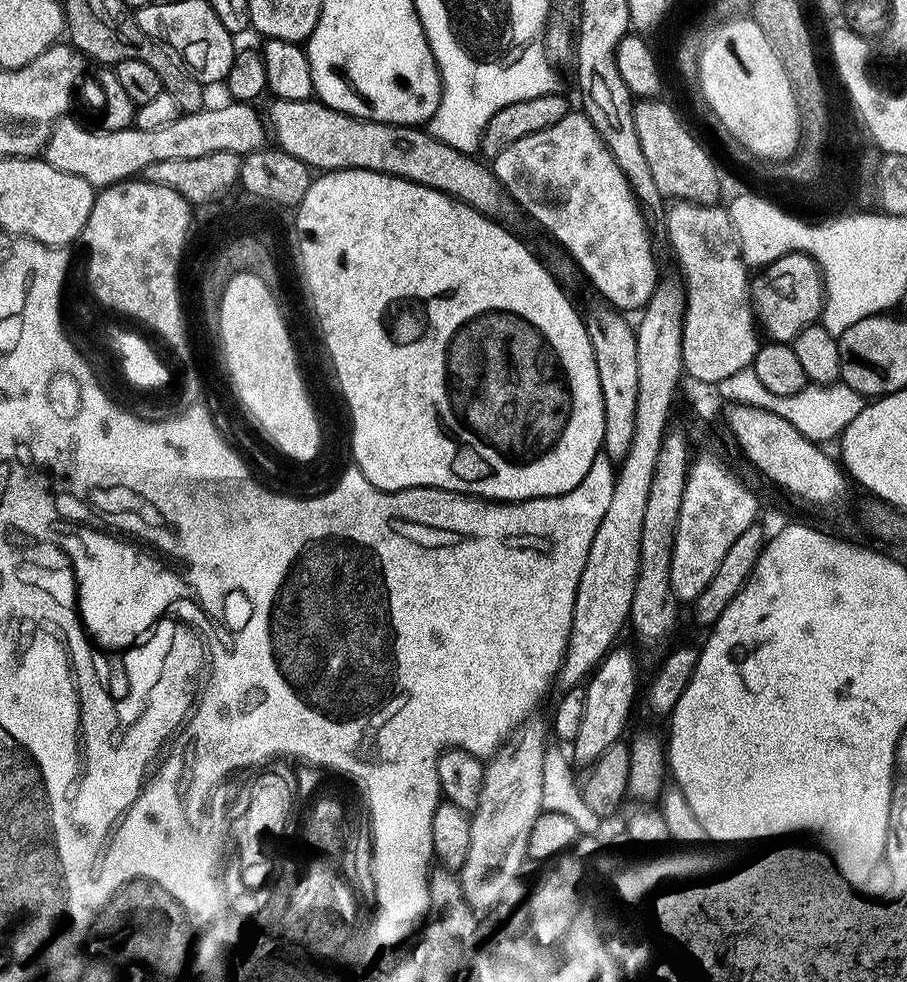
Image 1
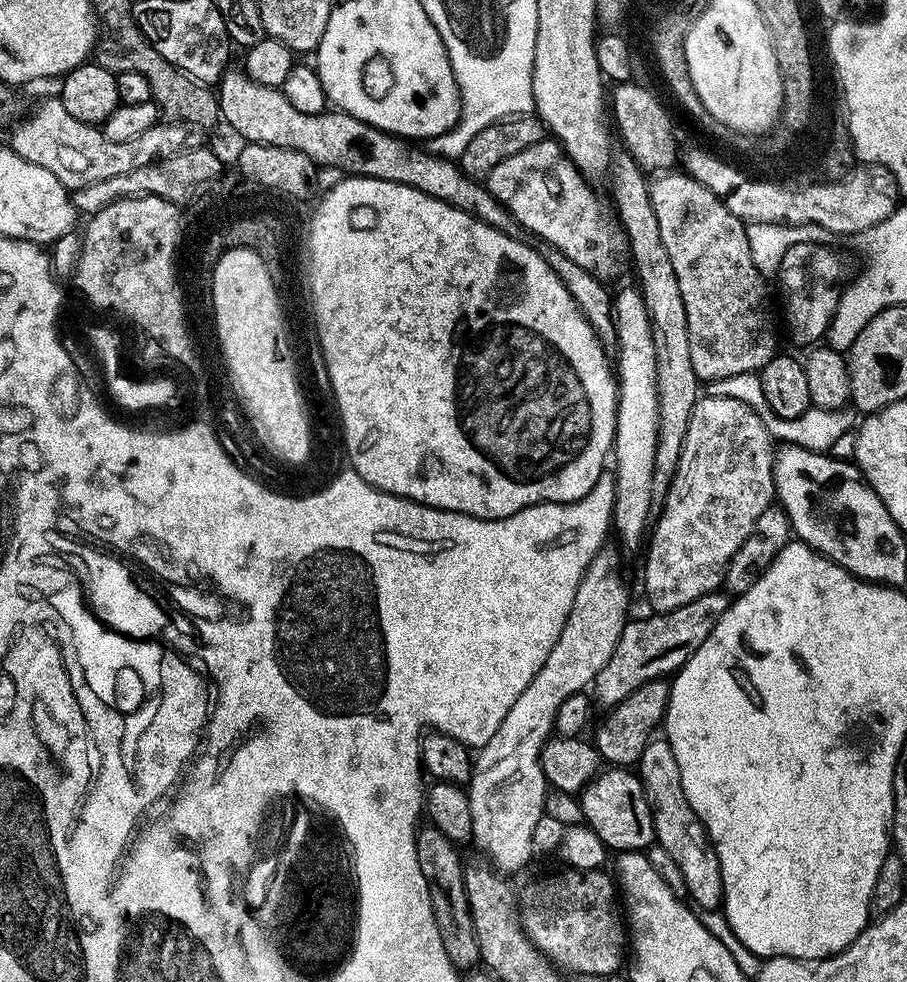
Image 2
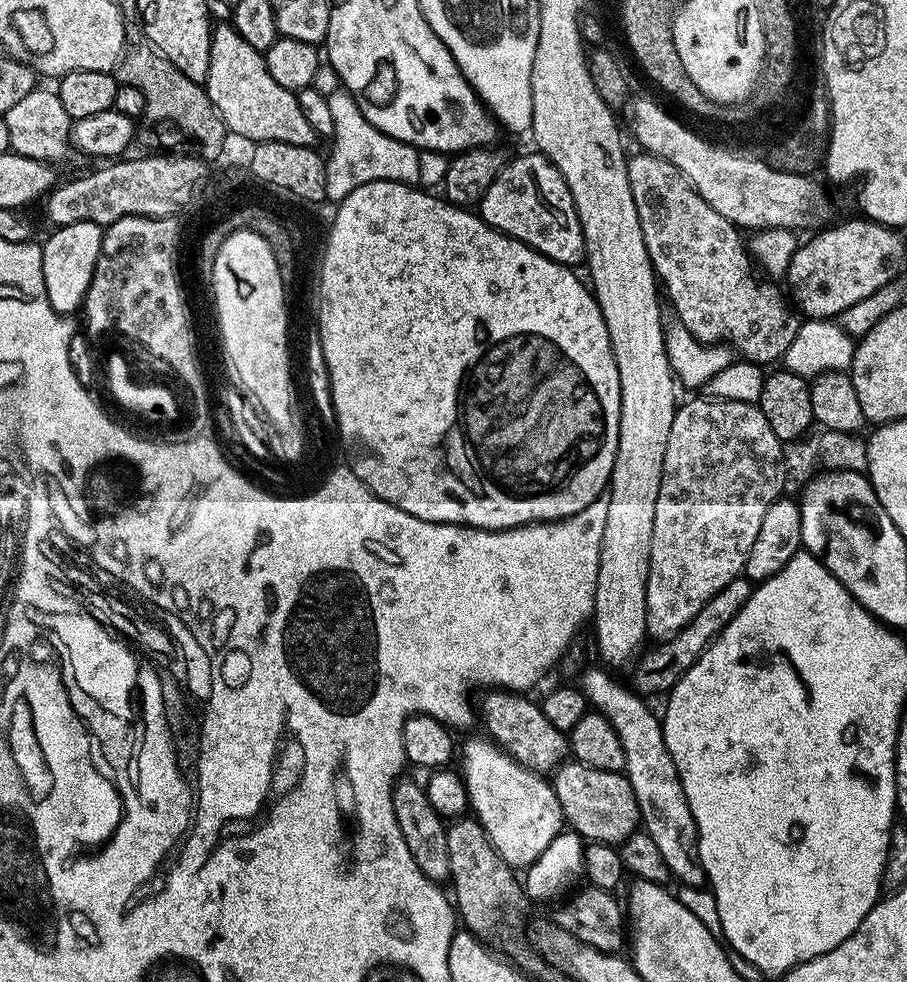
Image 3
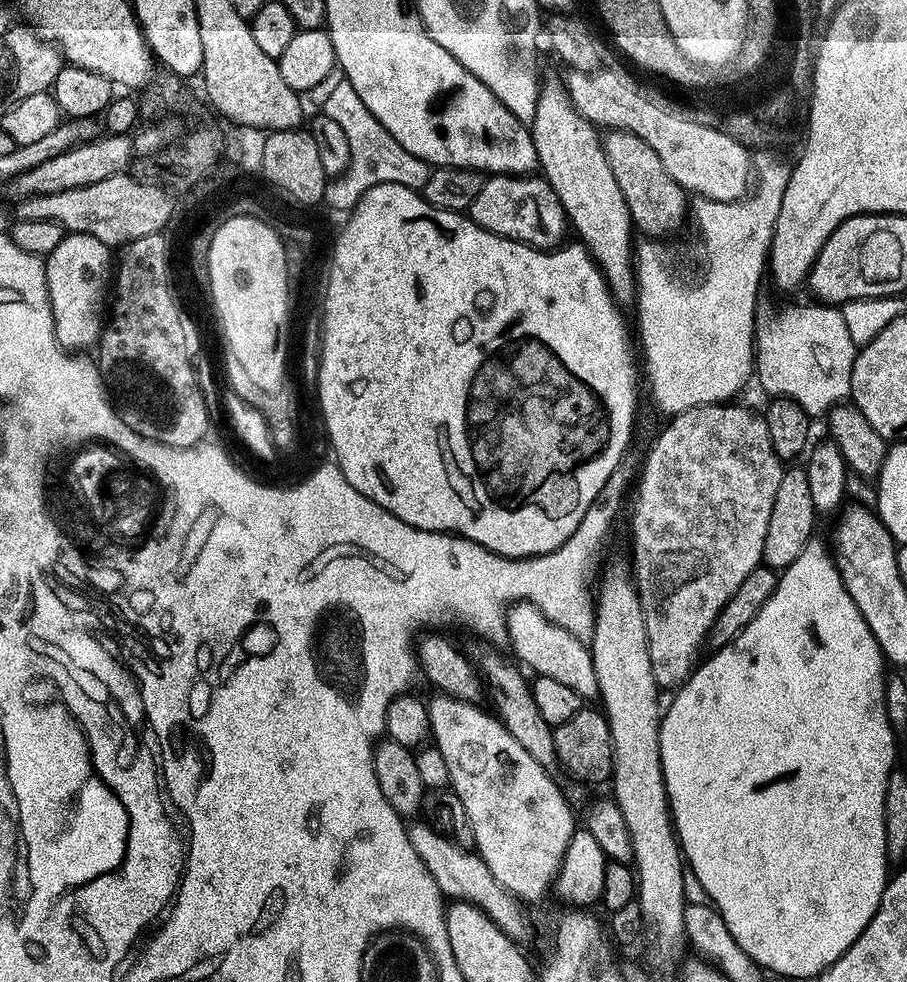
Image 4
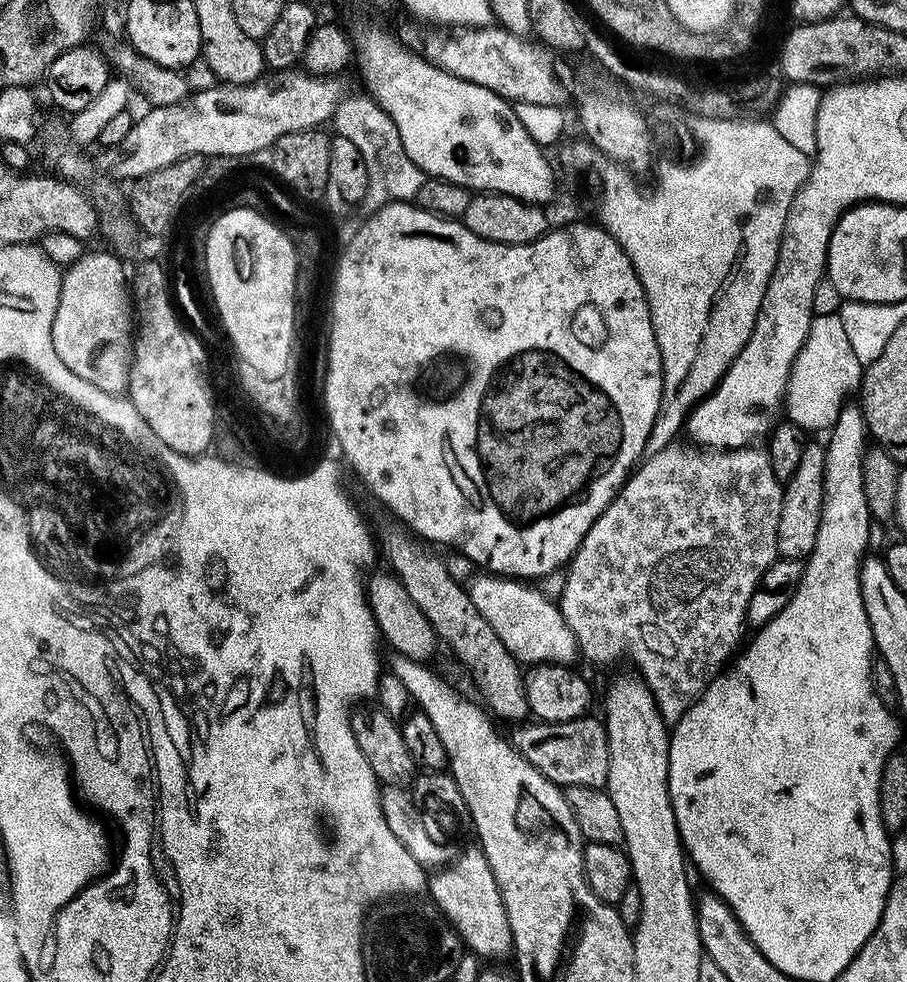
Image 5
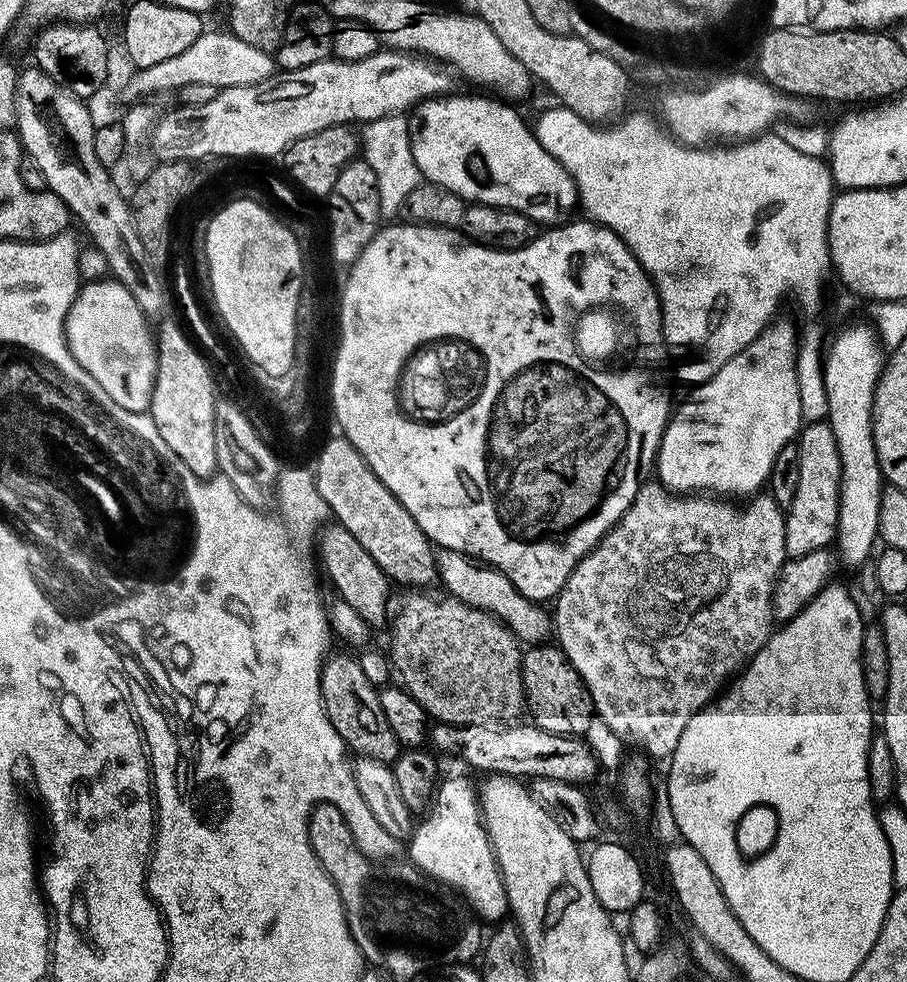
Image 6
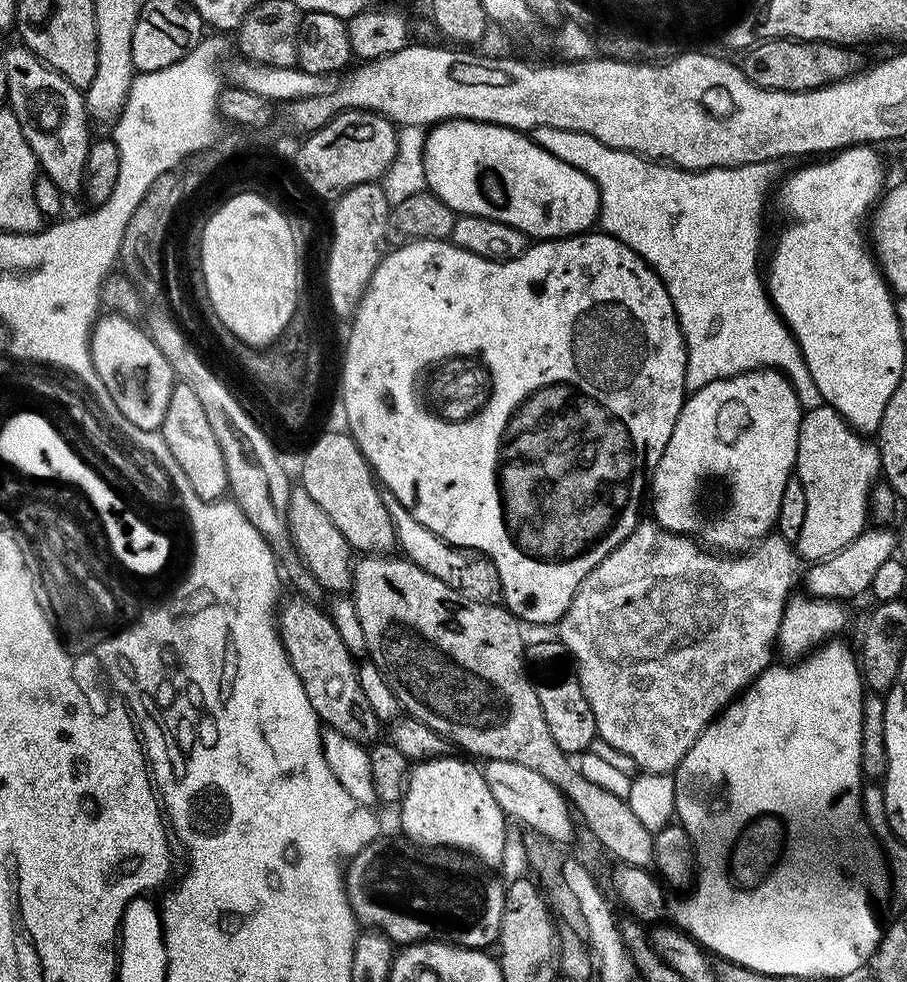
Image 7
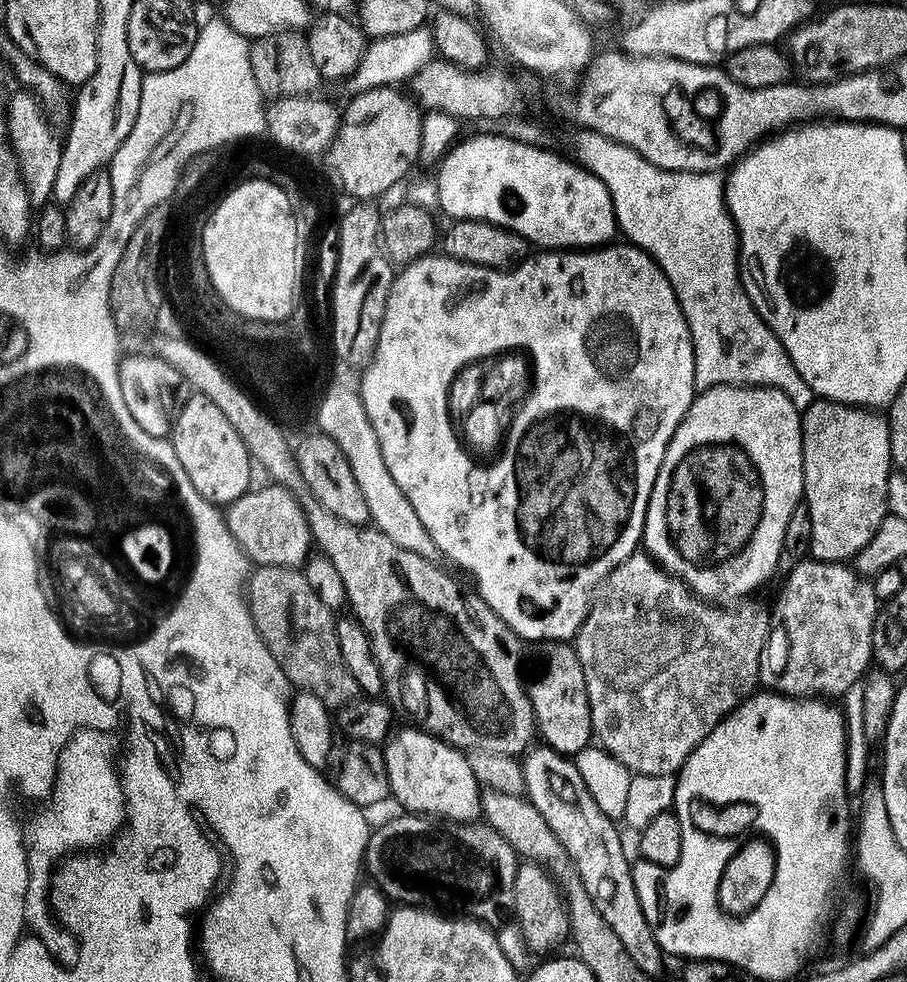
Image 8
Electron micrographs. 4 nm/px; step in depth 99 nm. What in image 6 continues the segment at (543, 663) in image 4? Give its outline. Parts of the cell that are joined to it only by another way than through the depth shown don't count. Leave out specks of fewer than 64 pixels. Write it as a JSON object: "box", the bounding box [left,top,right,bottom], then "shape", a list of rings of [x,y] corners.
{"box":[435,547,554,646],"shape":[[[439,547],[435,553],[437,575],[441,585],[444,584],[446,586],[445,591],[449,595],[458,598],[462,602],[466,602],[467,605],[472,605],[475,608],[482,609],[492,616],[497,616],[497,618],[513,632],[517,640],[523,642],[525,645],[531,646],[549,639],[550,633],[554,628],[549,613],[547,616],[547,614],[540,609],[543,607],[541,607],[537,601],[523,596],[521,592],[512,585],[510,578],[506,578],[506,574],[502,574],[497,568],[493,568],[491,565],[485,565],[474,561],[461,554],[461,552],[450,550],[449,548]]]}

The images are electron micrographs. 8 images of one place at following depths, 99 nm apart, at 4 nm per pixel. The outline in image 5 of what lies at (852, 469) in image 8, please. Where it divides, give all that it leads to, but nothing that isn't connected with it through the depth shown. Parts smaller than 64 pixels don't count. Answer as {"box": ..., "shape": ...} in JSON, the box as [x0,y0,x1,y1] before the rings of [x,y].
{"box":[776,442,826,560],"shape":[[[809,442],[802,450],[802,459],[798,462],[798,470],[794,470],[794,478],[784,484],[782,498],[782,514],[778,514],[778,542],[776,551],[785,560],[804,560],[814,550],[814,542],[818,542],[818,526],[822,522],[822,502],[824,501],[824,467],[826,466],[825,445]]]}

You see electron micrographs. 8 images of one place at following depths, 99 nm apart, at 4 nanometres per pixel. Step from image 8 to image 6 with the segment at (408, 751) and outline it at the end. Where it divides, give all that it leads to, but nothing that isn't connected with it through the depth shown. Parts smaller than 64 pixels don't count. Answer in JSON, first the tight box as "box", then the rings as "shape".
{"box":[406,776,510,921],"shape":[[[452,776],[449,780],[442,781],[441,784],[439,781],[435,785],[434,795],[430,801],[431,808],[432,813],[421,824],[419,821],[410,833],[410,839],[406,844],[407,859],[415,864],[425,876],[431,876],[445,888],[451,888],[453,892],[463,897],[468,907],[481,921],[503,921],[510,912],[508,895],[504,889],[504,879],[500,877],[500,867],[496,861],[488,831],[484,829],[484,817],[480,810],[477,785],[475,783],[472,785],[464,776]]]}

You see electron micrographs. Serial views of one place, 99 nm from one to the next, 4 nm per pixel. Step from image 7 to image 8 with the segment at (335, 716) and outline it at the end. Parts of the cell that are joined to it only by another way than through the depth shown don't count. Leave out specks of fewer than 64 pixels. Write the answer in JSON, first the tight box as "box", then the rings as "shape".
{"box":[246,567,360,710],"shape":[[[257,567],[246,581],[246,599],[254,626],[280,669],[287,674],[289,685],[297,684],[297,689],[314,694],[332,710],[347,705],[360,692],[358,682],[350,678],[350,670],[346,670],[346,662],[342,662],[338,651],[337,617],[310,590],[303,571]]]}

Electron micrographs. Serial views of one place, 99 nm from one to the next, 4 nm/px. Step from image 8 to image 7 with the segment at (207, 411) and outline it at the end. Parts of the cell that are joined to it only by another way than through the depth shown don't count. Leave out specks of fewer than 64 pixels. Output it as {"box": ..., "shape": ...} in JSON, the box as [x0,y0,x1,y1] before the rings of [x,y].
{"box":[162,383,229,500],"shape":[[[177,383],[172,389],[170,402],[166,406],[162,435],[170,454],[174,454],[178,466],[182,466],[182,474],[186,474],[190,486],[194,486],[194,494],[198,494],[198,498],[219,500],[229,491],[222,449],[210,428],[201,402],[198,402],[194,390],[186,383]]]}

